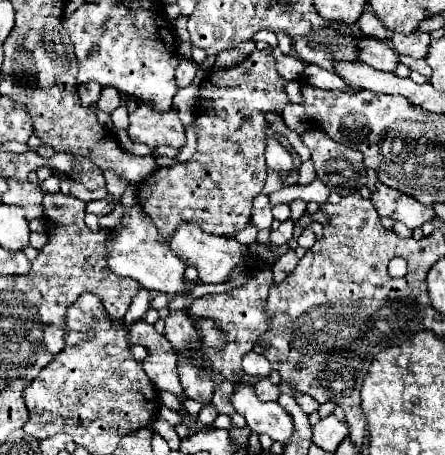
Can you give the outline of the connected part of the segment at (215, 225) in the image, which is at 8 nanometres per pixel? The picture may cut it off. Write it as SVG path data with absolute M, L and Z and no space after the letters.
M254 50L242 64L214 72L202 80L200 116L196 118L198 148L194 152L194 158L170 168L158 168L150 178L138 184L138 202L152 218L164 240L170 240L172 230L176 230L180 222L196 222L208 234L218 236L234 236L236 230L244 228L250 222L252 202L262 192L262 186L266 182L264 114L272 112L274 108L284 110L288 104L284 84L286 80L282 80L274 68L274 56L264 50Z

